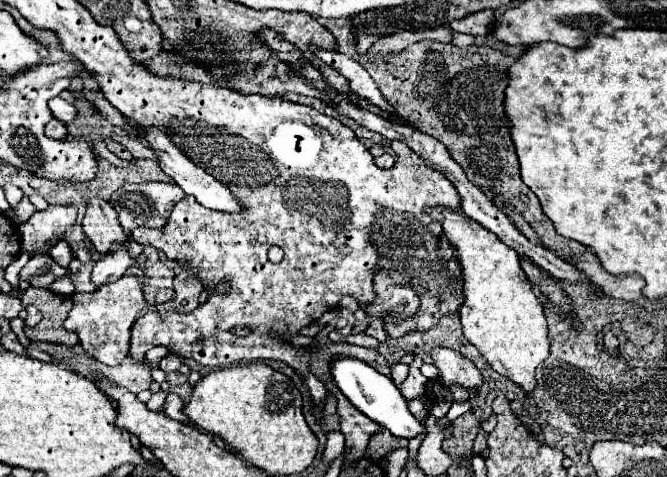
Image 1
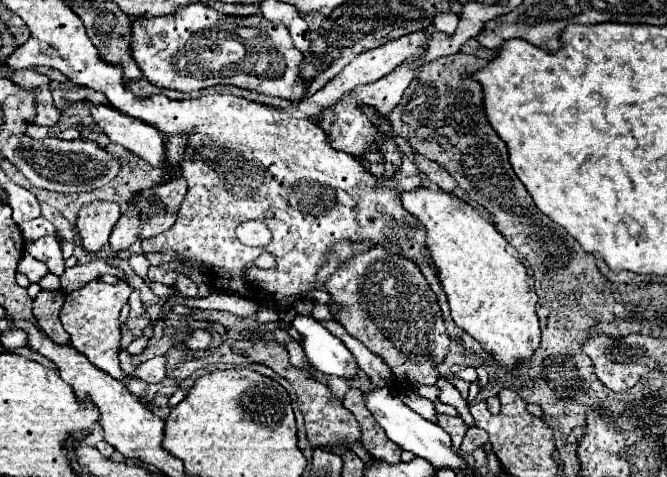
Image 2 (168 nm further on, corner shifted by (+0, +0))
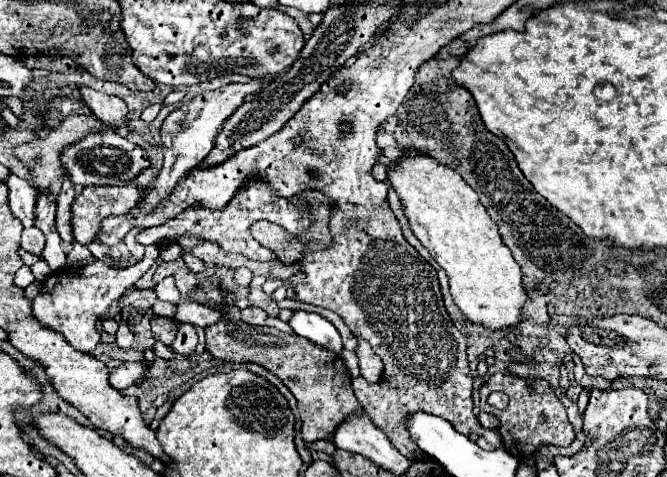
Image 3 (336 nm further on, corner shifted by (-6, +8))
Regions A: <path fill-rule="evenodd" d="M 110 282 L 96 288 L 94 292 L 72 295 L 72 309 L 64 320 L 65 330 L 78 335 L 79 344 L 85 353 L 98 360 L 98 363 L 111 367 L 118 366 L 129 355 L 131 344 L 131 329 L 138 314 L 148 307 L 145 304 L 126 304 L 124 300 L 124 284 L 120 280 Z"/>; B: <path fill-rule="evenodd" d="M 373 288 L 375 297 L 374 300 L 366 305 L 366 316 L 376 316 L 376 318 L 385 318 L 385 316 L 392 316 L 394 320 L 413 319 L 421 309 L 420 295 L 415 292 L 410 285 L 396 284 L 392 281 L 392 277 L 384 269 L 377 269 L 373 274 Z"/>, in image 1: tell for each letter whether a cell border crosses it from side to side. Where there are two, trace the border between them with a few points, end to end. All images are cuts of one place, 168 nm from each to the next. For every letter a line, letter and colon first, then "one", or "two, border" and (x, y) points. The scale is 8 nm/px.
A: one
B: one

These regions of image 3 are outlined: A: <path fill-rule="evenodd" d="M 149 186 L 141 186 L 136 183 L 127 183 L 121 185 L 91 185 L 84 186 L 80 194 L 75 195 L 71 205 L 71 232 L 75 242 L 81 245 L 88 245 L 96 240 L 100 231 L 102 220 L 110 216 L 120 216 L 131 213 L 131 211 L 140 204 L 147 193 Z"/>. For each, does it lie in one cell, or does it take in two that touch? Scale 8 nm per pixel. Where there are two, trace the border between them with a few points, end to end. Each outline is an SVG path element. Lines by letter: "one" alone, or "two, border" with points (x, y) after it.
A: one

